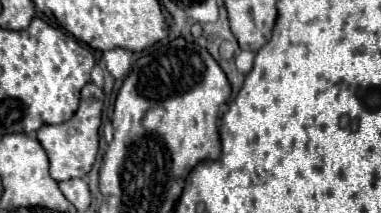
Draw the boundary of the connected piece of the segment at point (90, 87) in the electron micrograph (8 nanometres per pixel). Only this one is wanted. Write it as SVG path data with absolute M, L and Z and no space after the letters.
M86 83L80 91L80 107L70 121L60 125L42 125L36 131L36 137L50 159L50 177L54 181L60 183L74 177L84 177L92 169L92 163L98 153L98 127L102 117L102 101L104 101L102 89L96 87L94 83Z

